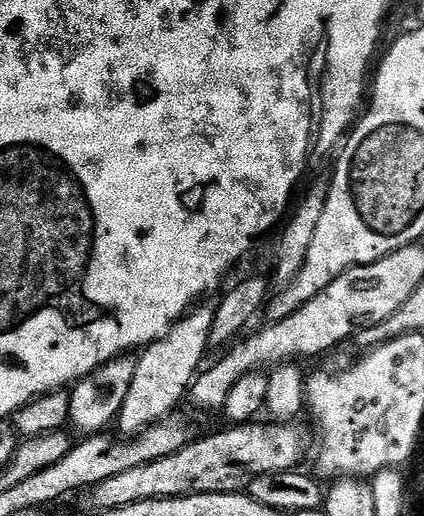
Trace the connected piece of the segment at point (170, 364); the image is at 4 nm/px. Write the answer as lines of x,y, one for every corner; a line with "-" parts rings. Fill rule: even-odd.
209,303
198,304
192,312
176,321
166,337
160,337
158,341
145,346
136,360
137,371
135,379
131,381
131,391
127,393
127,400
123,403
121,414
117,416
115,422
116,428
121,428
120,432
126,438
135,437
144,429
150,429
155,423
164,421
176,410
173,408
181,400
183,402
186,400
202,368
201,360
204,359
205,353
210,352
209,340
215,309
212,304
205,304

